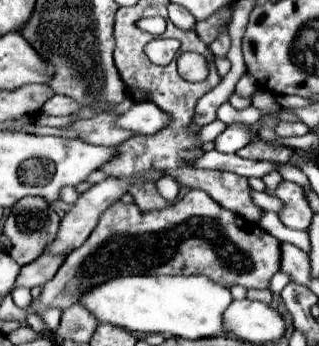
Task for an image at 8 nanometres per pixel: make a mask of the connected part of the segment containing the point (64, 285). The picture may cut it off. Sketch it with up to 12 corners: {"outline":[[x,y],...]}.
{"outline":[[190,189],[114,201],[32,309],[118,275],[266,289],[278,239]]}

